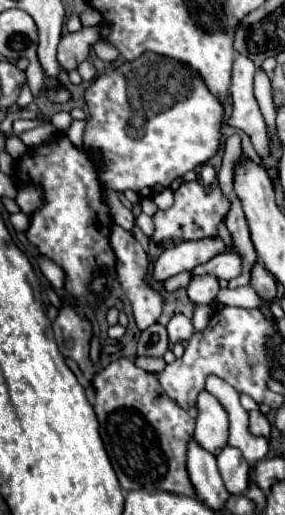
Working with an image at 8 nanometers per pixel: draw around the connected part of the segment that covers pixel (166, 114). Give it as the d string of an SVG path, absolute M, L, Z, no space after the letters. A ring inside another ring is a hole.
M144 53L136 61L122 63L112 73L98 77L86 91L86 103L90 117L86 119L84 147L100 151L104 157L100 181L112 191L132 189L138 195L156 195L168 189L176 177L204 165L220 145L220 123L224 119L220 101L208 91L194 69L156 53Z

